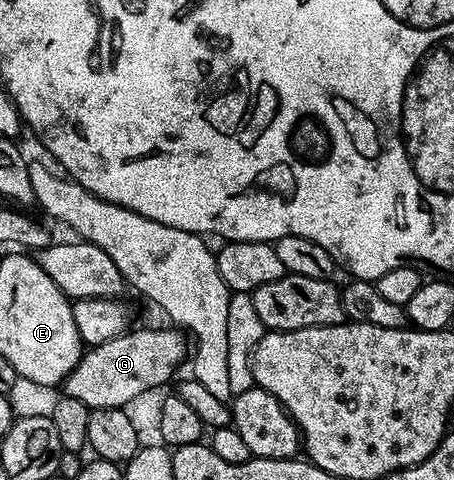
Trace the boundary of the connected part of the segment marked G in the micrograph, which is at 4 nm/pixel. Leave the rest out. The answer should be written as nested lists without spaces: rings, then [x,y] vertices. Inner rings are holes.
[[[135,328],[127,329],[126,333],[116,336],[115,338],[110,338],[104,344],[99,346],[91,346],[89,349],[83,353],[82,357],[78,359],[77,364],[66,374],[64,379],[64,390],[65,397],[71,398],[72,400],[80,400],[80,404],[89,406],[91,410],[99,410],[100,408],[126,408],[129,407],[129,402],[133,398],[138,398],[141,394],[146,394],[149,390],[154,390],[158,385],[161,384],[165,378],[170,378],[174,374],[174,369],[181,364],[182,361],[187,361],[188,358],[188,338],[183,331],[177,328],[169,328],[170,330],[134,330]]]

